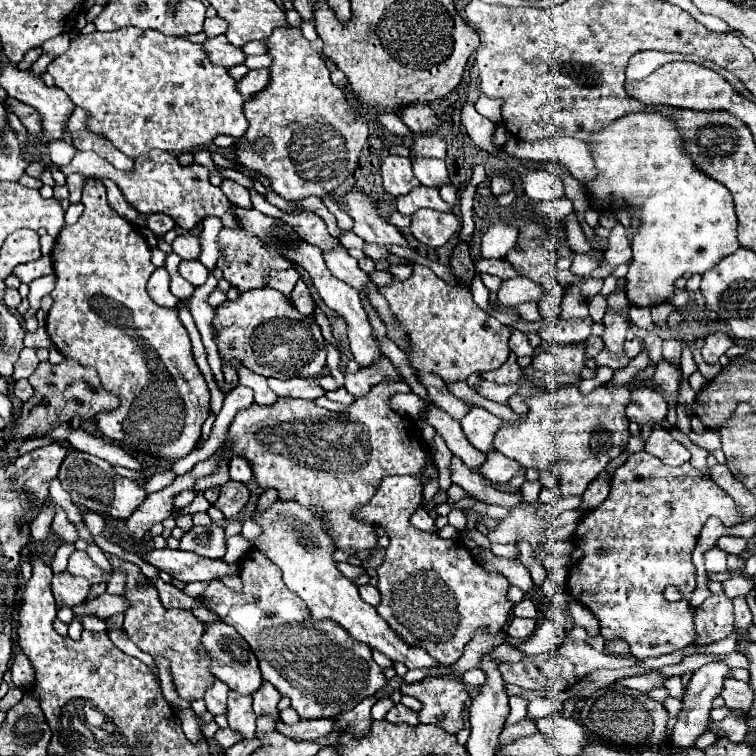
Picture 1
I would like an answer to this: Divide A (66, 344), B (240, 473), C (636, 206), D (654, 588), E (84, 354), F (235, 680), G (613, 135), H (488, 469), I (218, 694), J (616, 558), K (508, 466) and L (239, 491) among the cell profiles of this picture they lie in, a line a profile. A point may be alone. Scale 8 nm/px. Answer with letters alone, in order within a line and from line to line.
A E
B
C G
D J
F
H K
I
L

